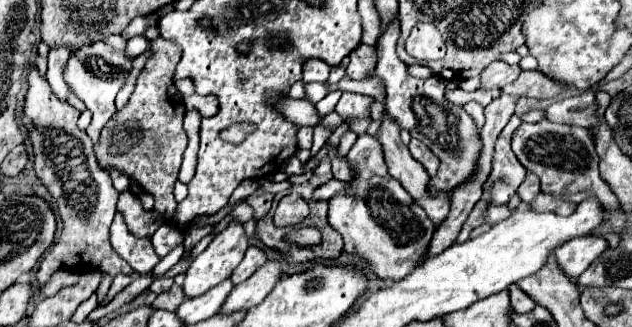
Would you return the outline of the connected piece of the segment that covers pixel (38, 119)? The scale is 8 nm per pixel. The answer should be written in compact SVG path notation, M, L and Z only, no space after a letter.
M32 69L30 77L28 77L28 93L26 93L26 107L24 107L24 125L30 133L30 141L34 145L34 167L36 167L36 175L40 177L40 181L50 189L54 203L56 203L56 211L62 219L62 233L58 235L56 243L52 245L52 249L44 255L44 261L38 269L38 281L44 285L50 281L50 277L58 271L58 269L96 269L102 275L110 275L112 279L116 275L134 275L134 269L128 265L128 261L120 259L120 255L112 249L110 245L110 223L114 219L114 211L116 211L116 201L118 201L118 191L112 185L112 179L108 175L106 169L100 167L100 163L96 161L96 155L92 151L92 143L88 139L88 135L84 131L80 131L76 127L76 121L80 117L80 111L74 109L68 103L62 103L50 89L48 81L42 79L38 75L36 69Z

